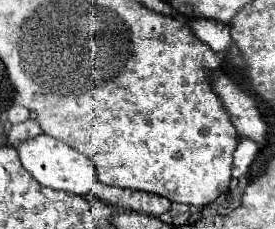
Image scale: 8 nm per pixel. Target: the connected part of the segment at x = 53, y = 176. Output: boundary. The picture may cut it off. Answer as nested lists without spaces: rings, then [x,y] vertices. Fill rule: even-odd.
[[[39,134],[35,138],[23,140],[17,144],[17,152],[21,158],[21,164],[29,170],[29,174],[43,186],[53,190],[63,190],[71,194],[89,194],[97,182],[95,166],[87,160],[87,156],[79,154],[71,146],[63,144],[61,140],[55,140],[47,134]]]

